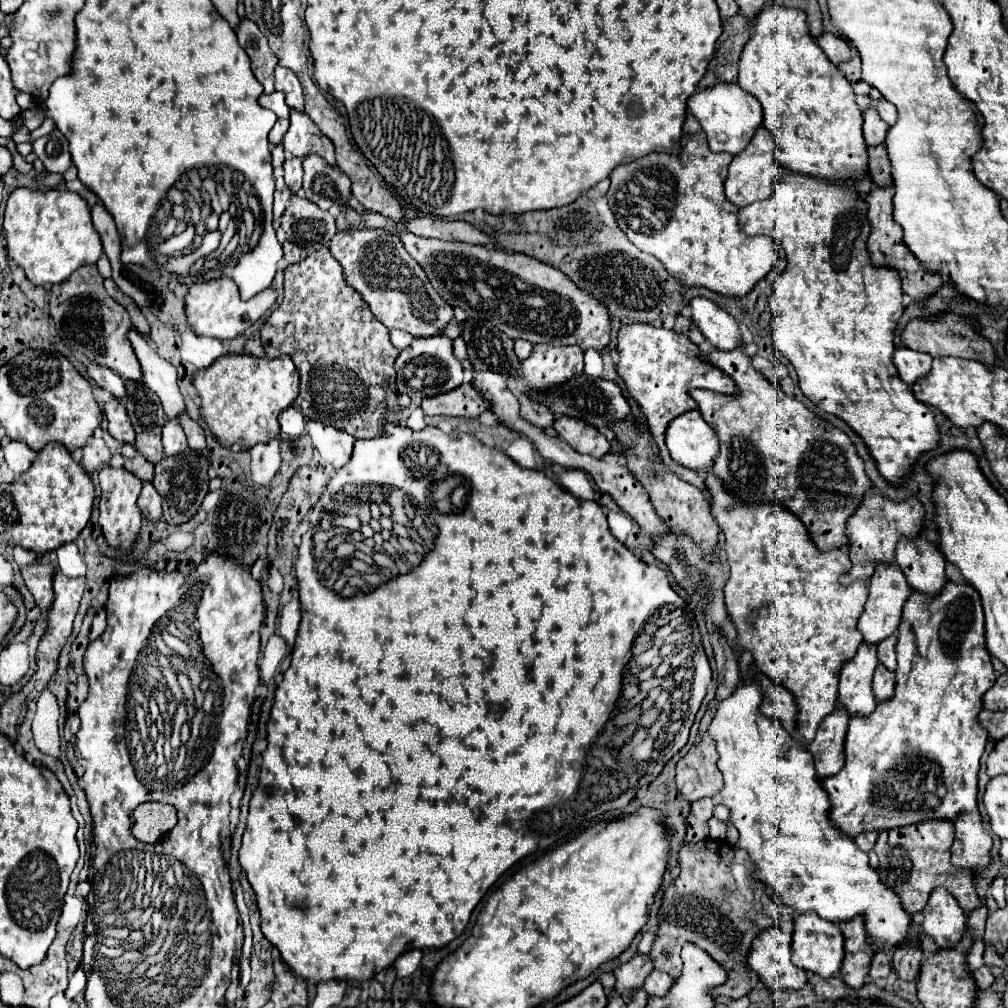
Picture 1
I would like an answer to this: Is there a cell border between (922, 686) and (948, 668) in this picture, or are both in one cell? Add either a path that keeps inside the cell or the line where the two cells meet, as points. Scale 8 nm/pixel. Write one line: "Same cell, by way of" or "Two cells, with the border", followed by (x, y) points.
Same cell, by way of (931, 670)

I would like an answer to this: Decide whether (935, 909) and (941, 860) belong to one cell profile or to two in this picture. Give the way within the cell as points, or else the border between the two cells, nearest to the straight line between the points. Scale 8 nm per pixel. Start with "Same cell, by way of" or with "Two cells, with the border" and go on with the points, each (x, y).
Two cells, with the border (922, 912), (928, 903), (931, 891), (935, 887), (944, 887), (955, 897), (957, 903), (959, 903), (967, 915)

